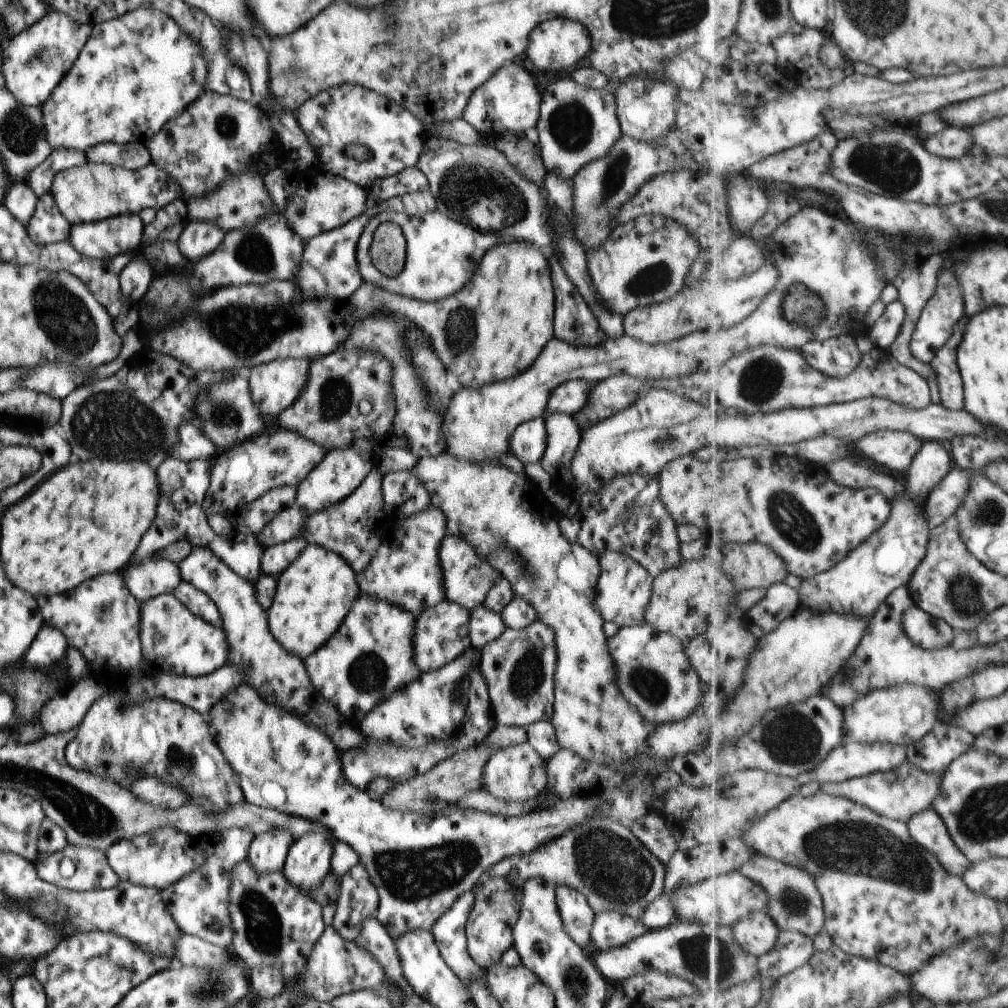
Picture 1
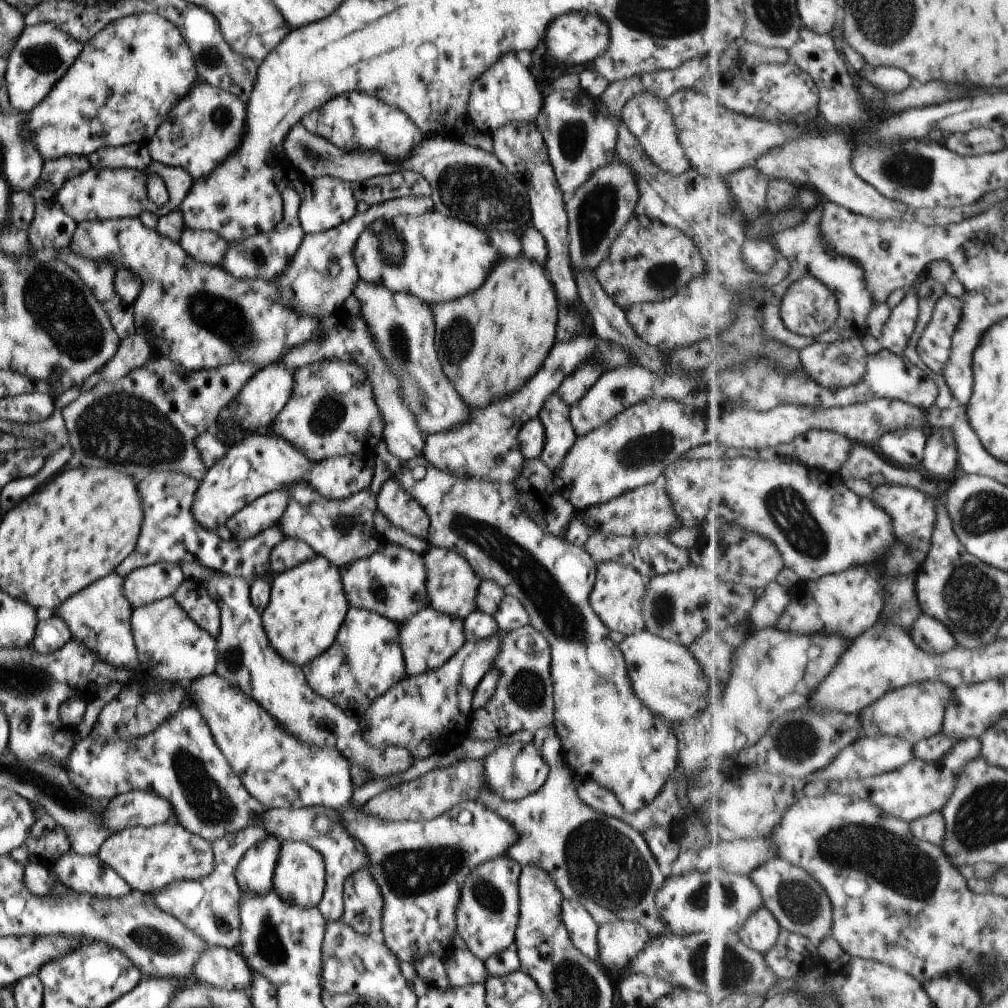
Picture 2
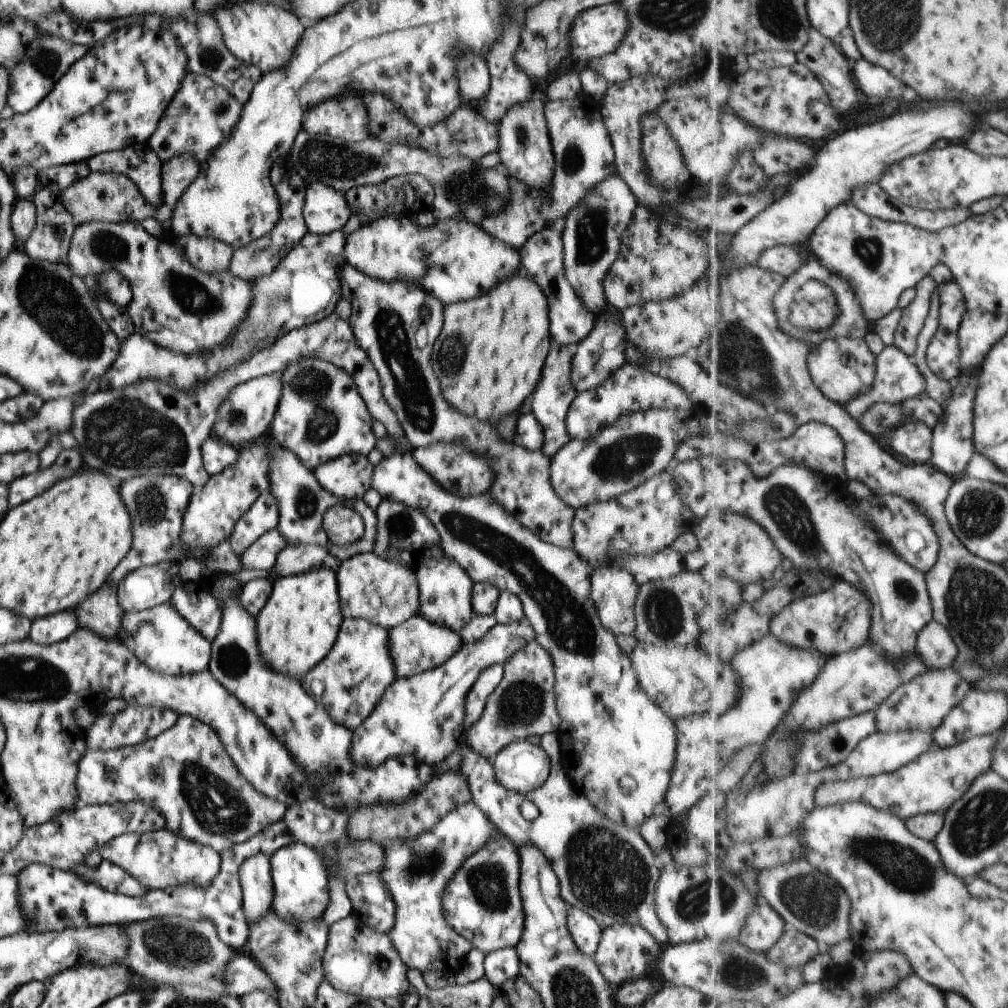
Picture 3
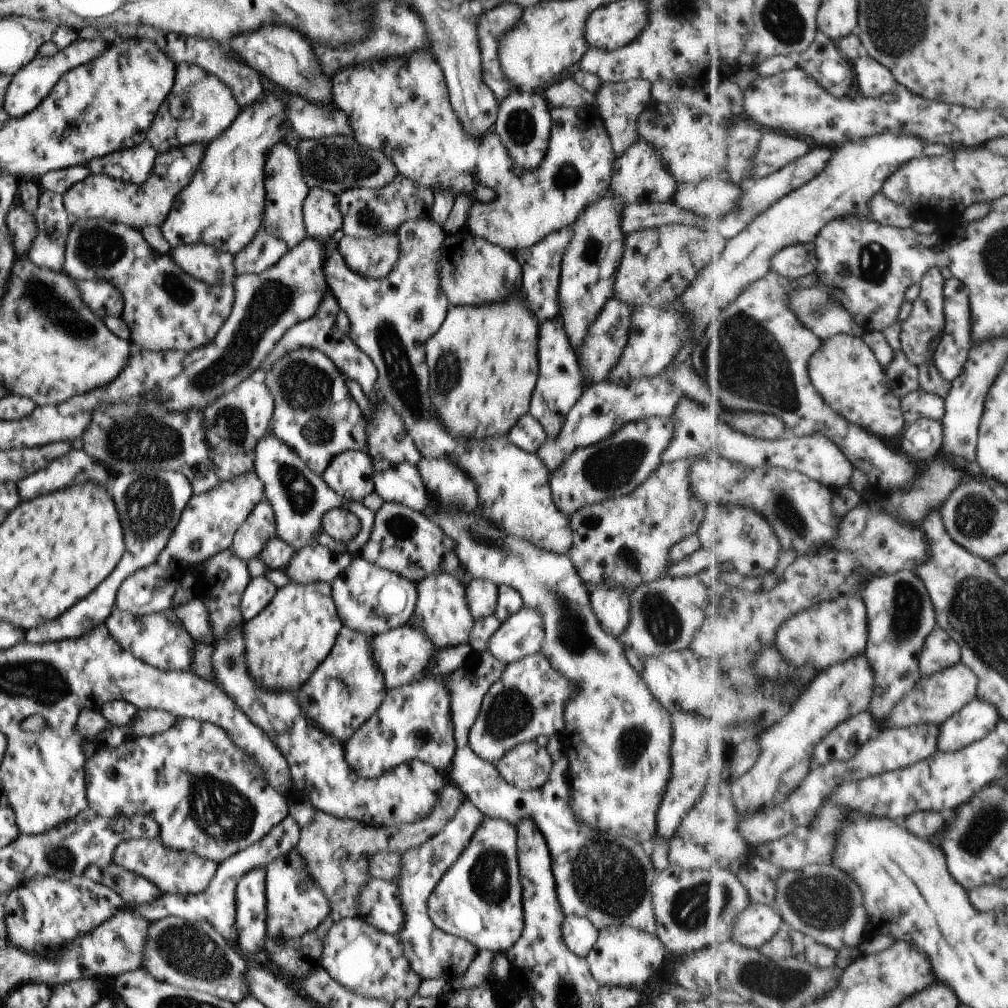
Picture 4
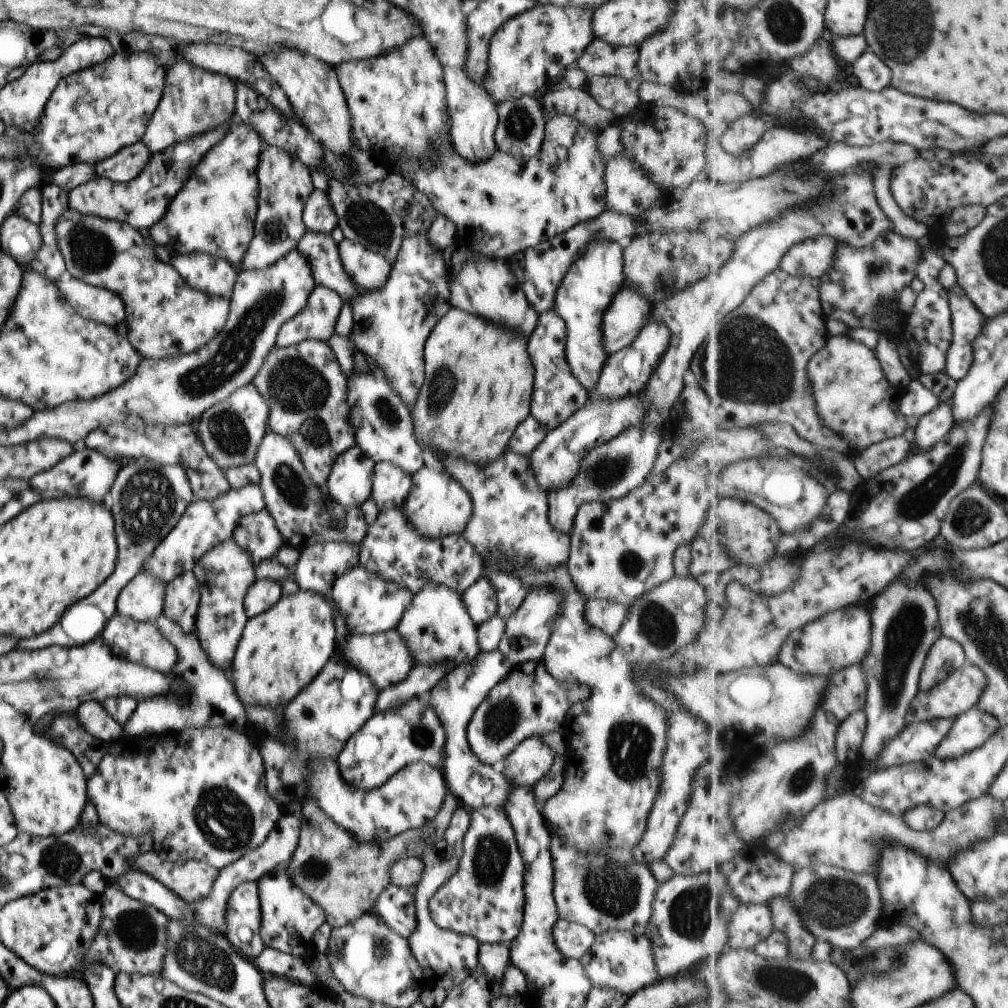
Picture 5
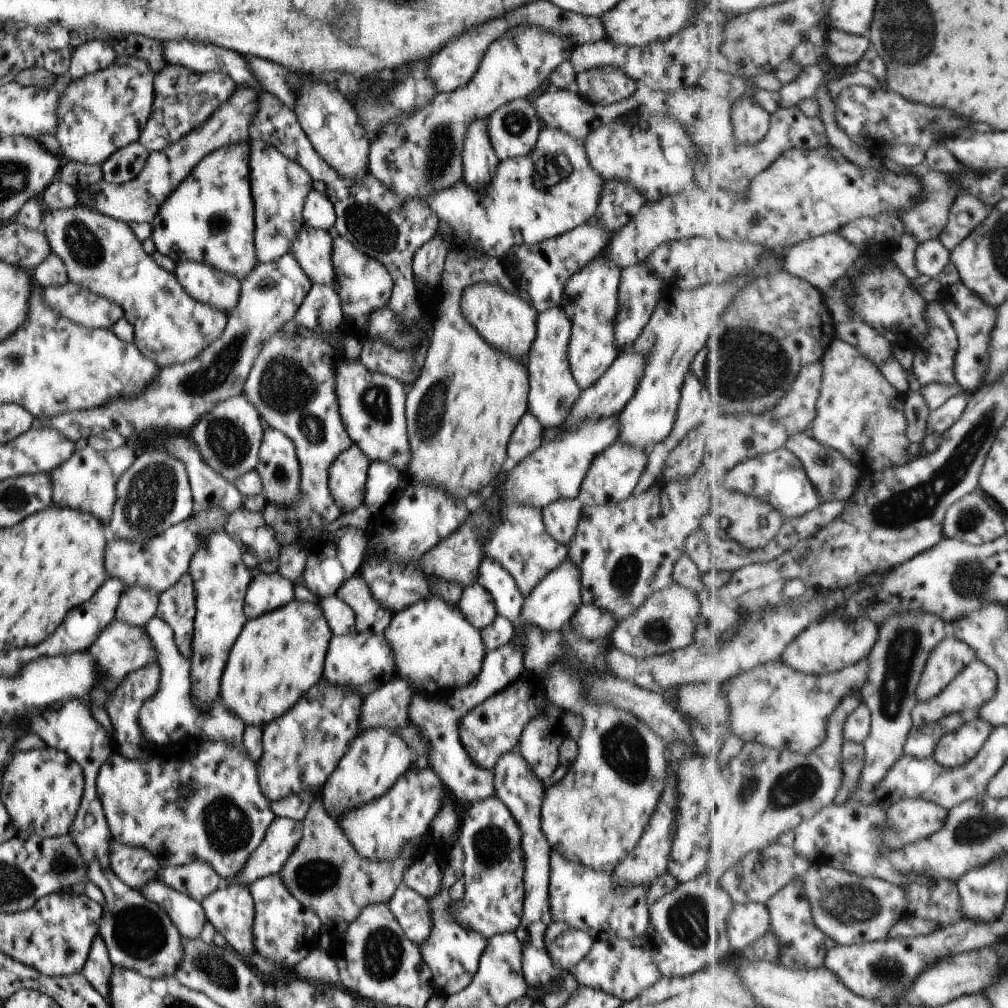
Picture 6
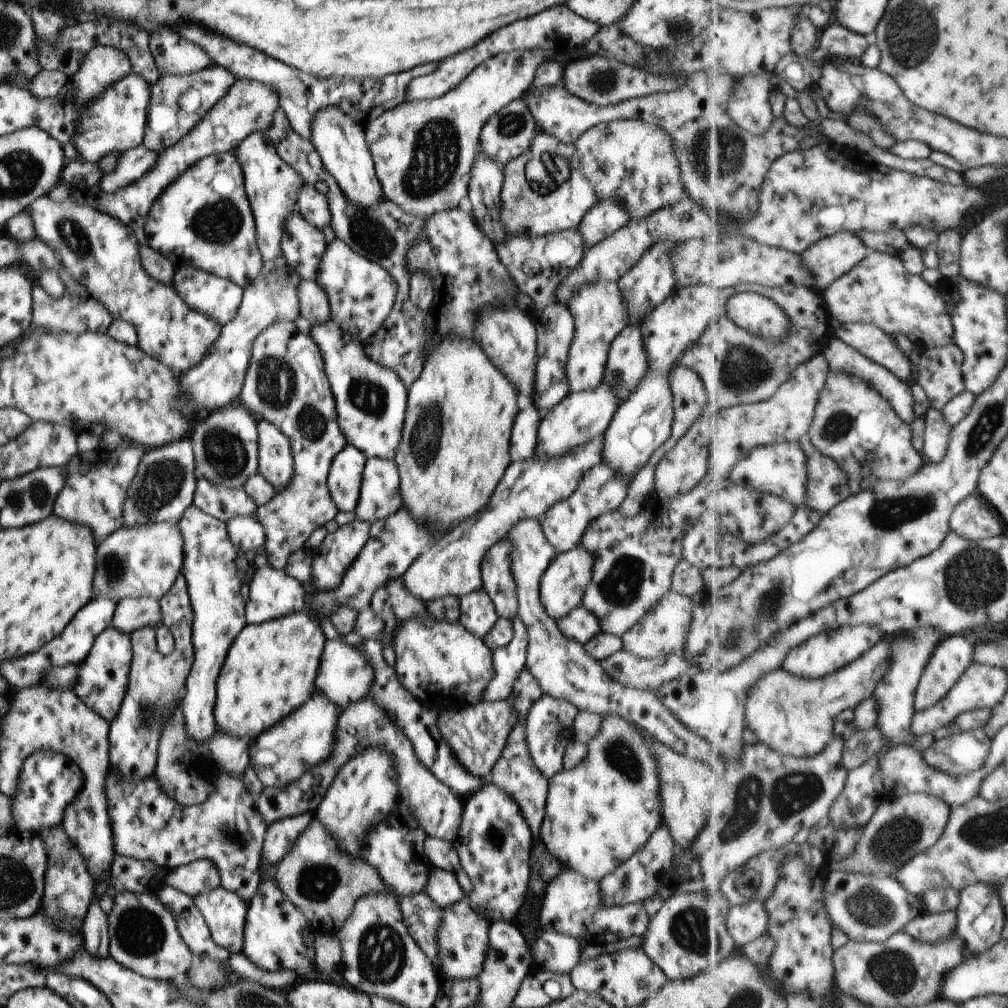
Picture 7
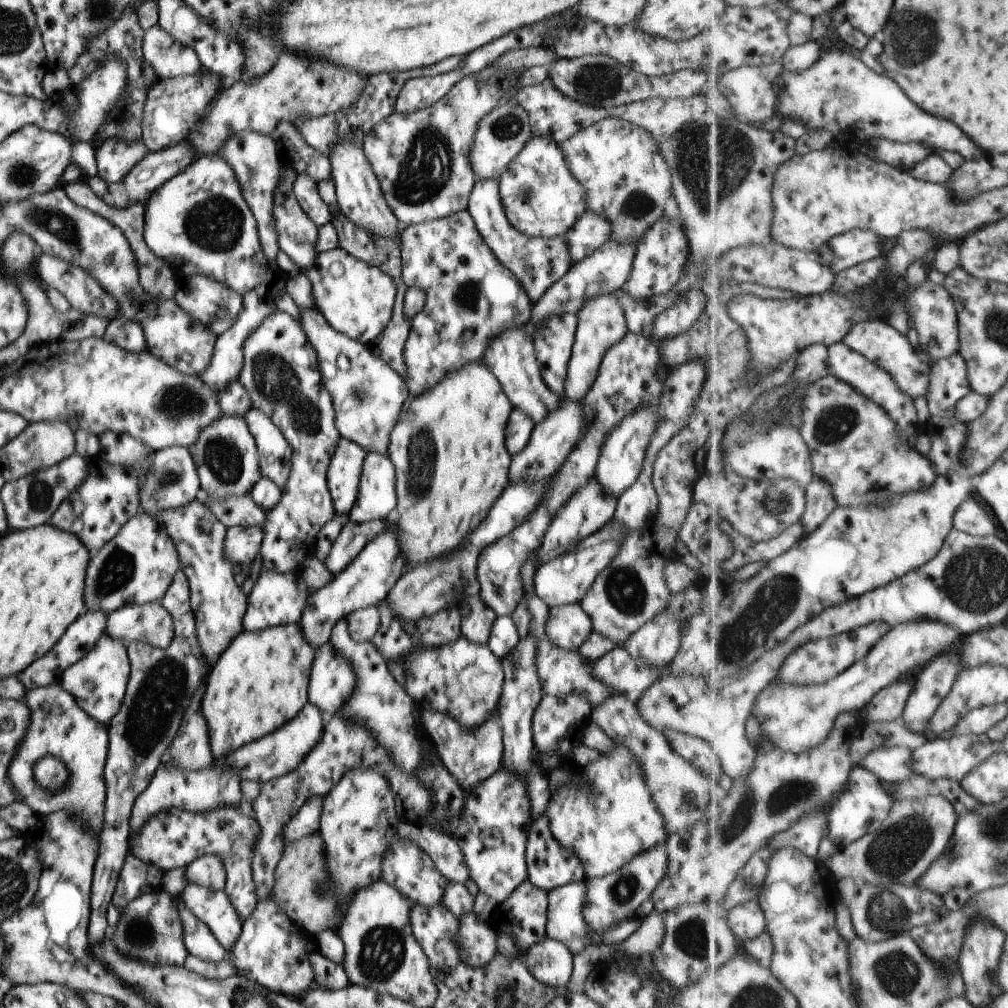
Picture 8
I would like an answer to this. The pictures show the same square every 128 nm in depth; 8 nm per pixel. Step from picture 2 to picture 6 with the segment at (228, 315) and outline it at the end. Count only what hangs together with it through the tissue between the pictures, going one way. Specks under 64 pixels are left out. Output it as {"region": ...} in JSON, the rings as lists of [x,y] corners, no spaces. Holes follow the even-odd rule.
{"region":[[[43,203],[40,206],[42,206],[42,231],[48,239],[52,253],[64,262],[69,281],[94,294],[103,295],[114,304],[119,304],[124,312],[123,317],[134,328],[133,343],[146,358],[162,368],[173,364],[184,364],[201,354],[211,342],[218,340],[226,328],[227,314],[221,310],[214,310],[212,306],[196,302],[181,287],[174,273],[162,270],[154,262],[152,255],[144,251],[142,242],[134,235],[127,222],[116,220],[80,204],[58,210],[50,210]]]}

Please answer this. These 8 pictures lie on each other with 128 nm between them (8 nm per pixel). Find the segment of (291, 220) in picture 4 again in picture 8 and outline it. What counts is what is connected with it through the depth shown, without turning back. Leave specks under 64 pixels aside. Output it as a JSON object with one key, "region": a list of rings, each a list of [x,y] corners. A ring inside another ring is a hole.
{"region":[[[246,130],[230,138],[218,152],[234,170],[242,195],[257,223],[260,247],[268,260],[276,260],[279,252],[277,231],[273,218],[275,195],[282,181],[283,164],[280,162],[277,145],[269,135]]]}

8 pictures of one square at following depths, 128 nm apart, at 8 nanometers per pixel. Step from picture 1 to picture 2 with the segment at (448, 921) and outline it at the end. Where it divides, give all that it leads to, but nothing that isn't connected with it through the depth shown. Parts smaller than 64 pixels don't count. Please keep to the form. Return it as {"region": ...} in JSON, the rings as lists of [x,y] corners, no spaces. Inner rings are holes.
{"region":[[[457,932],[453,936],[451,955],[444,960],[443,966],[452,987],[464,987],[470,984],[484,985],[489,978],[484,962],[472,954]]]}

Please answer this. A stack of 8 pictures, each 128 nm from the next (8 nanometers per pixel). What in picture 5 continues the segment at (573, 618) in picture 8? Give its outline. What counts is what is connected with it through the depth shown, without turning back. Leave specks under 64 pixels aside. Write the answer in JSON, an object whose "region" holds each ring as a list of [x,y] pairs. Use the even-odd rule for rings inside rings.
{"region":[[[600,599],[587,601],[584,614],[590,628],[595,628],[606,636],[613,637],[622,628],[628,616],[628,610],[629,607],[618,604],[618,602]]]}

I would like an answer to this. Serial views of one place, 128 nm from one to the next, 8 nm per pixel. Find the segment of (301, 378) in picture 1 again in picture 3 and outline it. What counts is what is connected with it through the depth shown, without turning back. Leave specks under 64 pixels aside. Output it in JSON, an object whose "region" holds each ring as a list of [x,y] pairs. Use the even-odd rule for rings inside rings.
{"region":[[[273,372],[234,386],[216,412],[213,433],[238,450],[256,443],[271,426],[282,396],[282,372]]]}

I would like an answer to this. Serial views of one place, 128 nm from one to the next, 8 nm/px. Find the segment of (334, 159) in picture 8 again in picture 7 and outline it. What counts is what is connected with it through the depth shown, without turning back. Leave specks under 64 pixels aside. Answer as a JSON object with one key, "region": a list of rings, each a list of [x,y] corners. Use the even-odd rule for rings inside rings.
{"region":[[[342,105],[326,106],[314,114],[310,139],[326,170],[332,174],[350,204],[368,210],[378,206],[385,199],[369,146],[366,144],[365,123],[354,122],[353,118],[344,114]]]}

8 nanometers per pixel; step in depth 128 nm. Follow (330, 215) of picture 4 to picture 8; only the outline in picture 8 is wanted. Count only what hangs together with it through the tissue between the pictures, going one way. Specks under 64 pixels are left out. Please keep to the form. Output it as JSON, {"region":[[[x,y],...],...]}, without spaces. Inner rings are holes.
{"region":[[[301,173],[297,176],[293,185],[293,194],[302,212],[314,222],[317,228],[333,220],[329,205],[320,197],[317,183],[308,175]]]}

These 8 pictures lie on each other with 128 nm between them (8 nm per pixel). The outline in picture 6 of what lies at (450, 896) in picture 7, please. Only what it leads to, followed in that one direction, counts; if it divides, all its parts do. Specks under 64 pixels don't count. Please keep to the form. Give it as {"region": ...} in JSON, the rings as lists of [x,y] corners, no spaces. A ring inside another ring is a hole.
{"region":[[[427,856],[412,860],[403,872],[403,882],[426,899],[442,890],[442,870],[436,858]]]}

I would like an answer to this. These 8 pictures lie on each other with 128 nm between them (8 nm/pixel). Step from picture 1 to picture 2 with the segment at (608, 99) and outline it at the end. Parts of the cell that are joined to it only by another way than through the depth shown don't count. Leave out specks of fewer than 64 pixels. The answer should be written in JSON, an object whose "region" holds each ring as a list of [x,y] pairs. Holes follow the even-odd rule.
{"region":[[[554,89],[543,100],[535,126],[544,140],[549,164],[552,166],[564,201],[570,200],[574,192],[585,184],[590,176],[602,166],[616,159],[619,118],[611,114],[600,97],[582,98],[580,89],[562,91]]]}

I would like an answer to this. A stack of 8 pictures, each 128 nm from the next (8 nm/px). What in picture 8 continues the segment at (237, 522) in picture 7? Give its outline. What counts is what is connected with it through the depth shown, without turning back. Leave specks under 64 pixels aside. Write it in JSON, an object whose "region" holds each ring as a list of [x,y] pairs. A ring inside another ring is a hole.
{"region":[[[231,527],[225,537],[224,555],[232,564],[240,564],[243,569],[234,575],[238,587],[242,587],[251,564],[261,550],[263,542],[262,527]]]}

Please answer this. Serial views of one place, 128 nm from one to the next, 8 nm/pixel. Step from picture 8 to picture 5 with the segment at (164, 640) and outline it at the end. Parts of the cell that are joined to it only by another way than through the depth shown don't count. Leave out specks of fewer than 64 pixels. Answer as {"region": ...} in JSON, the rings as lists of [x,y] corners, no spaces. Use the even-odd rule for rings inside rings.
{"region":[[[142,570],[122,588],[117,598],[117,612],[135,621],[154,623],[164,613],[164,596],[164,582]]]}

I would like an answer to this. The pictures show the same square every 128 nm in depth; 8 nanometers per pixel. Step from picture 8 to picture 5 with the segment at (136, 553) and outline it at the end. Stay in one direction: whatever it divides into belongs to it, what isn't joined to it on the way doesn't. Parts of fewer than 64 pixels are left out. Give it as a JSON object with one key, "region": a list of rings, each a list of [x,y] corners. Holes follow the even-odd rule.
{"region":[[[257,484],[244,488],[231,488],[216,500],[194,499],[186,508],[176,526],[156,546],[155,551],[145,560],[143,571],[152,574],[167,585],[179,574],[190,572],[202,555],[210,552],[218,543],[230,540],[238,521],[246,515],[265,509],[263,489]]]}

